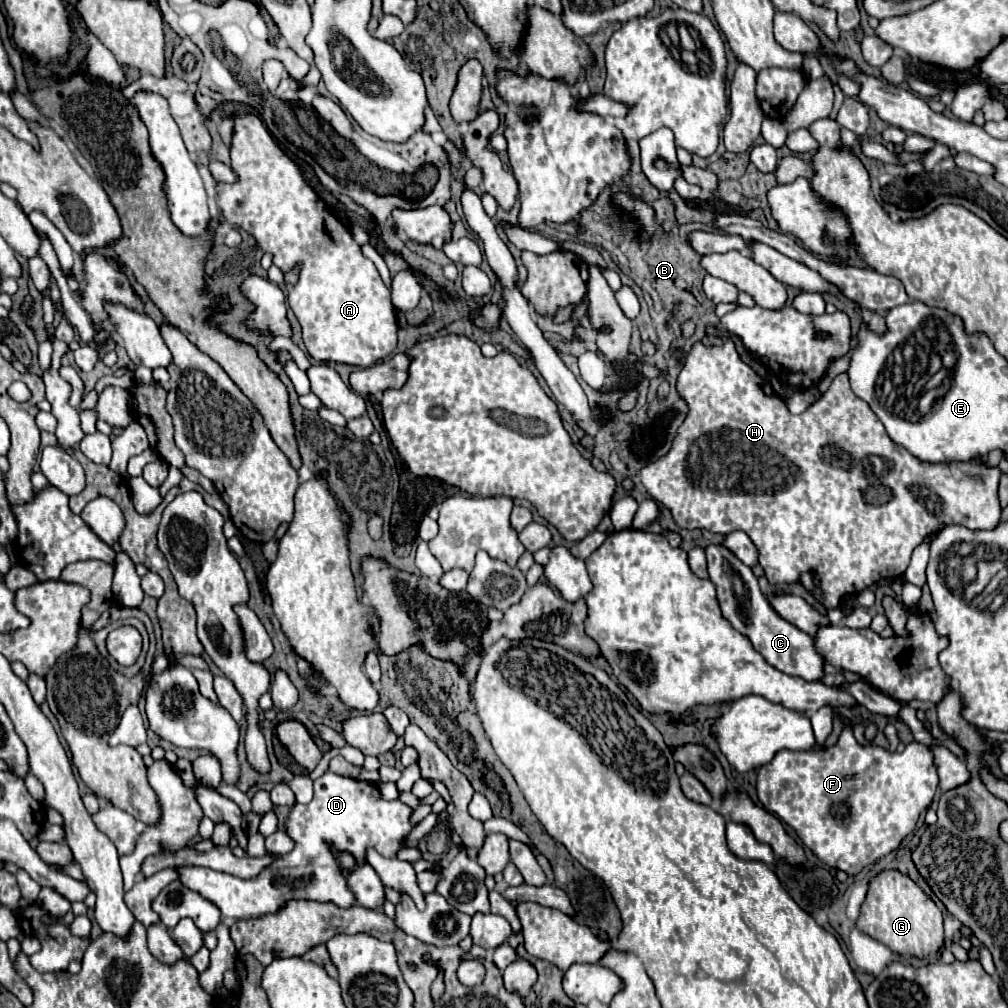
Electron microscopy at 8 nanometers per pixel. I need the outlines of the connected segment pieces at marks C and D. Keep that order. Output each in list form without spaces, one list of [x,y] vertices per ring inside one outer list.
[[[708,545],[704,547],[706,553],[706,561],[708,561],[708,573],[710,573],[710,581],[716,587],[718,593],[718,601],[720,601],[720,609],[722,615],[734,625],[734,629],[738,629],[740,633],[744,633],[750,643],[754,645],[754,649],[776,669],[788,673],[788,675],[796,675],[802,677],[806,681],[818,681],[822,677],[822,665],[824,659],[816,653],[812,637],[806,635],[804,631],[800,631],[798,627],[794,627],[792,623],[784,621],[768,603],[768,599],[764,597],[764,593],[758,587],[758,579],[754,577],[752,569],[746,567],[734,553],[730,553],[726,547],[720,545]]]
[[[326,771],[314,781],[314,799],[308,805],[296,803],[286,819],[286,833],[292,835],[296,847],[268,865],[256,879],[246,881],[228,873],[208,871],[206,867],[176,867],[178,881],[214,901],[226,919],[274,913],[288,899],[332,901],[340,907],[350,907],[354,895],[346,887],[346,879],[340,875],[326,841],[332,841],[336,851],[350,851],[360,861],[364,861],[366,847],[374,847],[384,857],[394,857],[402,847],[402,837],[412,829],[412,823],[408,821],[410,813],[412,809],[402,801],[384,801],[374,785]]]

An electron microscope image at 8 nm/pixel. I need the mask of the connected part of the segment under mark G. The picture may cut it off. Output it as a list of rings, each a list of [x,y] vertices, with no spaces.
[[[882,871],[870,881],[870,889],[856,927],[898,955],[922,959],[938,953],[944,943],[942,911],[908,875],[902,875],[900,871]]]

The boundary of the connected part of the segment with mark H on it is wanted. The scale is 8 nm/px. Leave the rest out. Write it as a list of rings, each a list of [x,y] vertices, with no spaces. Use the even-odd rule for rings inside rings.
[[[726,341],[722,347],[704,347],[702,343],[694,343],[692,351],[688,353],[682,371],[678,375],[678,393],[688,401],[690,413],[682,427],[678,429],[678,437],[674,441],[674,447],[668,451],[666,457],[650,463],[640,471],[642,483],[650,497],[654,497],[656,503],[662,503],[672,511],[674,521],[684,529],[708,529],[712,533],[728,535],[730,531],[744,531],[752,543],[758,549],[758,563],[764,569],[764,575],[770,583],[792,583],[798,581],[802,571],[814,573],[816,593],[814,597],[824,607],[838,607],[838,599],[850,593],[860,593],[866,587],[878,583],[880,579],[896,579],[900,577],[910,561],[912,551],[928,537],[938,533],[940,529],[948,525],[964,525],[968,529],[994,529],[1000,521],[1002,507],[998,505],[998,481],[1000,481],[1000,467],[986,465],[986,457],[980,455],[972,459],[972,463],[920,463],[910,451],[904,451],[904,447],[892,443],[888,439],[888,433],[884,431],[884,425],[880,419],[876,419],[874,411],[864,403],[864,399],[856,397],[850,389],[848,375],[840,373],[836,375],[836,381],[830,383],[830,391],[826,391],[808,411],[802,415],[788,413],[784,401],[770,389],[770,383],[766,383],[762,377],[758,377],[744,361],[740,361],[734,343]]]

